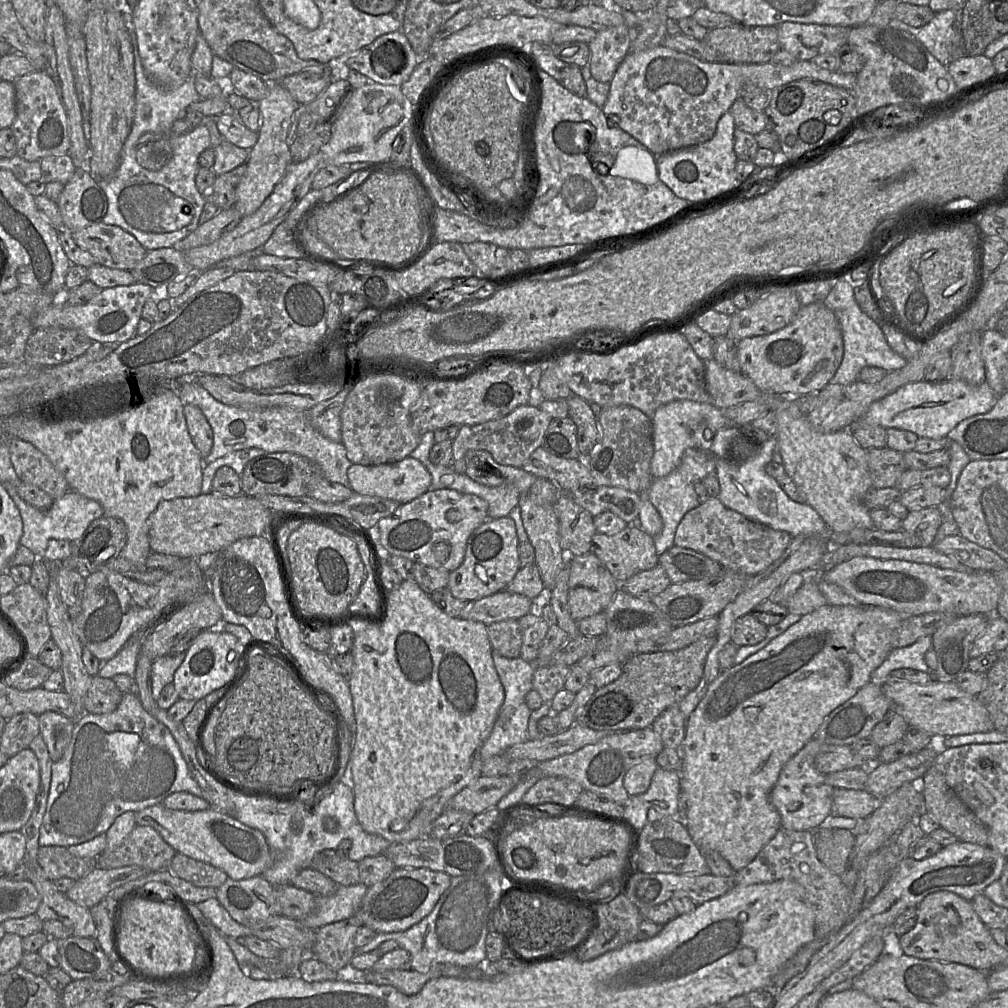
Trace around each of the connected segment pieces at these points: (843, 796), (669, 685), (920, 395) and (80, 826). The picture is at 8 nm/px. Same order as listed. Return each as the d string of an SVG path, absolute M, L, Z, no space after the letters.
M835 789L832 794L832 814L845 818L864 819L879 804L879 800L863 790Z
M705 637L683 649L632 656L622 665L620 677L596 689L587 703L577 711L576 724L614 732L651 727L664 710L679 705L699 685L707 656L714 645L715 637Z
M949 378L940 382L918 381L907 383L893 393L873 402L867 411L850 426L881 426L915 433L918 437L940 439L947 436L961 421L969 417L989 412L998 396L985 381L980 386L972 386L963 380Z
M128 693L123 694L121 702L113 712L106 714L91 714L86 712L81 718L76 718L76 720L73 721L75 725L71 740L66 747L63 756L58 761L52 763L50 790L45 814L40 827L40 846L62 846L67 848L72 845L89 841L100 834L106 833L114 823L115 819L124 812L139 812L147 807L161 804L167 796L175 792L188 792L203 799L204 793L192 777L180 748L171 732L165 725L156 720L142 707L137 695Z

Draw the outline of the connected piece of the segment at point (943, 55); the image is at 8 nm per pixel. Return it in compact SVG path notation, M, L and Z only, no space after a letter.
M954 10L935 13L933 19L921 27L910 26L895 18L888 26L914 35L939 62L946 66L952 61L953 56L957 54L963 56L963 39L956 28Z

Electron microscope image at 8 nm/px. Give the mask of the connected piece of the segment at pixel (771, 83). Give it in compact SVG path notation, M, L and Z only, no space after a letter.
M659 45L637 53L629 52L625 56L610 82L609 95L602 110L612 127L619 127L634 137L653 155L662 155L711 140L715 135L719 119L729 112L745 85L753 84L766 91L771 91L776 87L802 79L817 80L853 91L857 74L831 72L817 67L813 61L796 61L790 66L780 66L771 62L762 64L705 62Z

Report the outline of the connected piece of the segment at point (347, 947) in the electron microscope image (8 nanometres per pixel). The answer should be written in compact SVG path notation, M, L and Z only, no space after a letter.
M353 915L317 929L312 955L338 972L354 957L354 937L361 926L361 921Z

